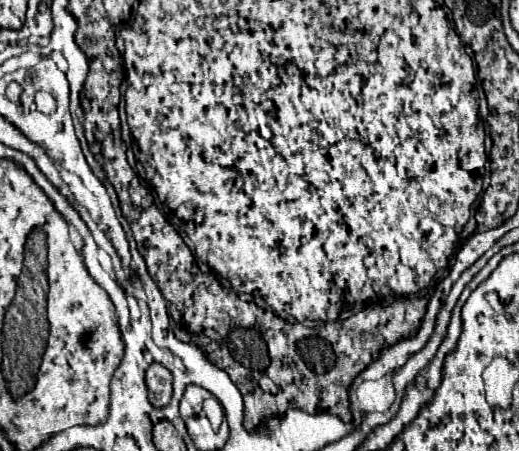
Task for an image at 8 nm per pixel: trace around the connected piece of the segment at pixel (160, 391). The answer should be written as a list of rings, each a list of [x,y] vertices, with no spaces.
[[[154,363],[146,371],[146,385],[148,385],[148,399],[154,407],[166,407],[172,397],[172,375],[166,367]]]

